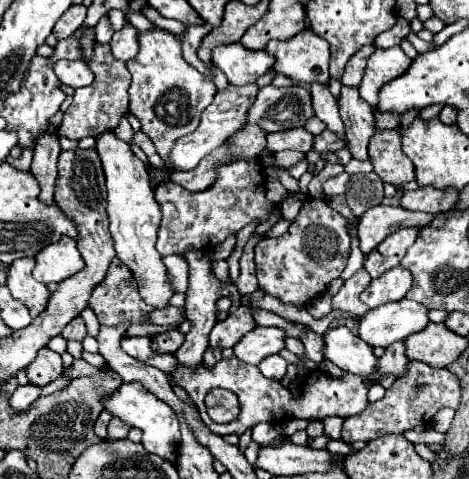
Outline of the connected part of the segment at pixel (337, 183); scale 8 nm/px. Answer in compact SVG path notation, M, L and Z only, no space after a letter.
M342 172L342 174L338 174L338 176L334 176L334 178L330 178L326 184L324 184L324 194L326 196L334 196L334 194L344 194L346 192L346 186L348 186L348 182L350 182L350 174L348 172Z

